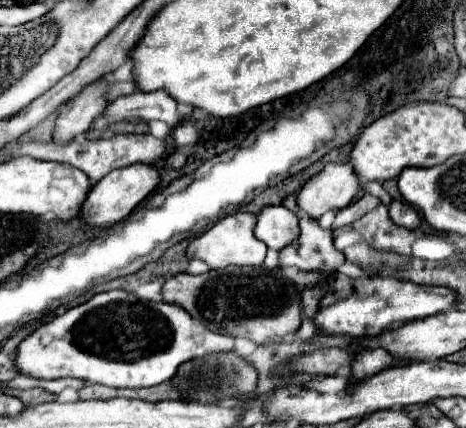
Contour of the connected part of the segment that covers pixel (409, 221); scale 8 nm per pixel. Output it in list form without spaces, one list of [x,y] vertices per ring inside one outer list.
[[[392,200],[392,204],[390,204],[390,218],[394,220],[394,224],[398,224],[402,228],[408,228],[408,230],[420,228],[420,214],[410,204]]]

